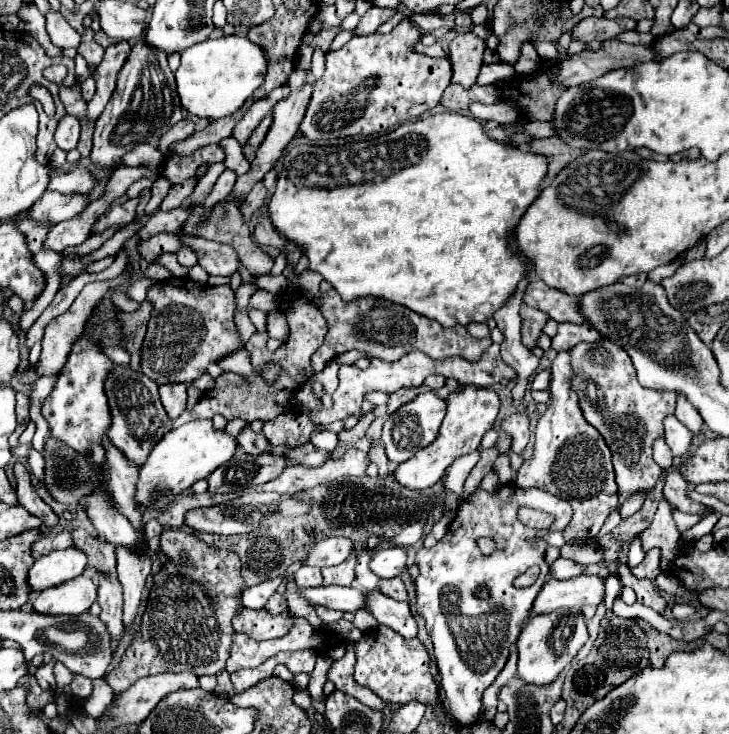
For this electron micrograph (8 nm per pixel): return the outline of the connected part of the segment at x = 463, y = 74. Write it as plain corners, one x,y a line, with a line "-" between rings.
461,31
449,45
449,57
453,63
451,81
463,87
475,85
485,49
487,49
485,39
479,39
471,31

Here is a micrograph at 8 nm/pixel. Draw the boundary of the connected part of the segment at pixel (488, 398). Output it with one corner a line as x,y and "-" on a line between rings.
463,385
461,393
451,393
447,399
447,415
441,423
437,439
415,453
413,459
407,459
405,463
399,463
393,471
397,483
401,483
407,489
427,489
435,485
447,471
447,467
461,455
467,455
475,451
483,439
483,435
493,427
499,413
499,397
493,389
483,389
475,385

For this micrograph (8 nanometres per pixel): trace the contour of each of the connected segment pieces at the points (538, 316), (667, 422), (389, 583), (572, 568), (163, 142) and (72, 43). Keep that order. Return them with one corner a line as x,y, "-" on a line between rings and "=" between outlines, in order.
521,305
521,319
523,319
523,329
521,329
523,345
535,347
535,341
537,341
541,329
549,317
547,317
547,313
531,309
529,305
=
667,415
663,419
663,425
665,425
665,439
667,439
667,445
671,447
673,455
681,457
683,453
687,453
693,433
673,415
=
397,577
397,579
381,579
377,583
377,587
379,587
379,591
383,595
387,595
387,597
391,597
395,601
407,601
407,589
405,589
401,577
=
559,557
557,561
553,561
553,563
549,565
549,573
551,573
551,577
555,577
555,579
575,577
575,575
583,573
583,569
585,569
585,567
579,567
577,563
573,563
573,561
569,561
569,559
563,559
563,557
=
183,119
183,121
179,121
179,125
173,125
173,127
159,139
157,149
159,149
161,153
165,153
173,143
185,141
185,139
189,139
193,133
195,133
195,123
=
49,9
45,19
47,19
47,33
49,33
53,45
57,45
57,47
79,47
81,35
65,21
65,17
59,11

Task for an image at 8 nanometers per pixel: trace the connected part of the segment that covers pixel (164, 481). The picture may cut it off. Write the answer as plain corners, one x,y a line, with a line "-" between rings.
189,421
165,433
165,437
151,449
145,465
139,467
135,487
135,501
143,509
163,511
173,499
199,479
207,479
217,467
227,463
235,453
235,441
225,431
215,431
211,421

